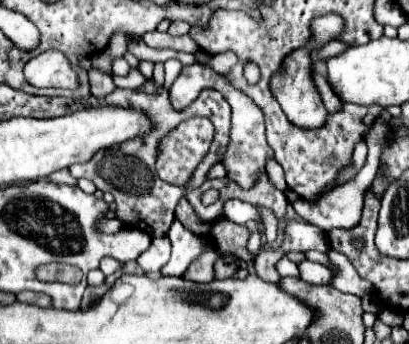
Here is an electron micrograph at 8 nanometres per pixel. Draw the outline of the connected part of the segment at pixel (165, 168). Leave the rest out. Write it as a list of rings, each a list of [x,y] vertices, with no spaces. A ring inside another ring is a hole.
[[[209,119],[183,121],[161,143],[163,151],[157,157],[159,177],[171,185],[187,187],[192,172],[208,153],[213,138],[214,126]]]

